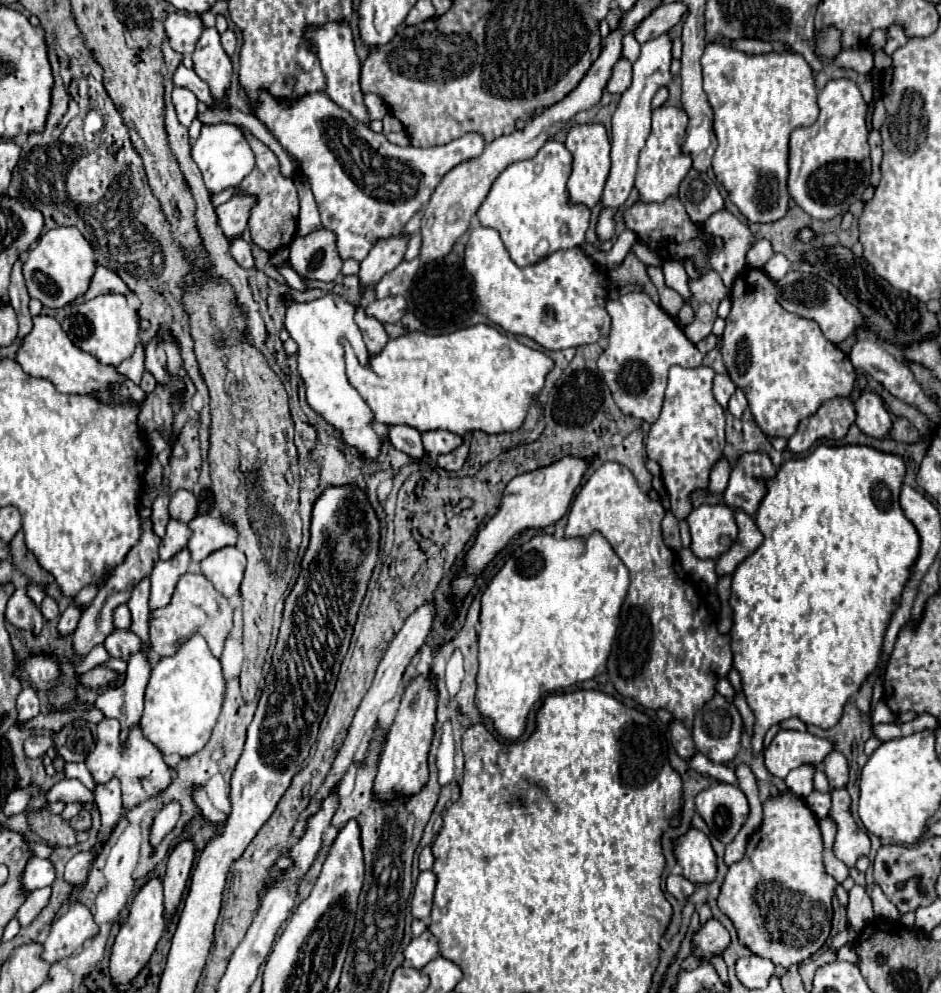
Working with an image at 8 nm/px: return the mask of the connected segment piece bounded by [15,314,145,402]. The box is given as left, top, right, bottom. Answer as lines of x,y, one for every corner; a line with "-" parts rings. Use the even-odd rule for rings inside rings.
45,314
33,316
33,330
23,338
15,354
15,360
19,362
25,374
35,378
47,378
57,386
59,392
65,392
65,394
97,394
97,398
109,402
111,394
105,392
105,388
111,382
119,382
121,384
119,396
123,402
129,398
133,398
135,402
141,402
141,398
145,398
145,392
133,382
129,382
125,376
117,374
113,366
103,366
91,354
85,354
81,348
77,348
53,316
45,316

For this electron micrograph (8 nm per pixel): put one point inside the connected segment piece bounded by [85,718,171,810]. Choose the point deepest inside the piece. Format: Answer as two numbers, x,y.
139,765

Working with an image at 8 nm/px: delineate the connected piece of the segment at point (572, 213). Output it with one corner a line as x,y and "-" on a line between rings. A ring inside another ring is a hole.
549,140
549,142
537,152
535,158
521,160
521,162
515,162
515,164
507,166
507,168
497,176
497,180
493,182
493,186
491,186
485,202
479,206
479,210
477,210
479,222
481,222
483,226
495,228
495,230
501,234
501,240
503,240
503,244
505,244
511,260
513,260
517,266
533,264
533,262
535,262
535,254
541,259
551,254
551,252
555,252
555,250
567,250
567,248
581,246
581,242
585,240
585,232
587,232
587,228
589,228
591,210
589,210
587,206
583,206
583,204
573,204
573,202
569,202
569,192
567,192
567,186
565,186
565,184
567,184
569,174
571,174
571,162
573,162
573,156
571,156
571,152
565,148
565,144
563,144
563,142
557,142
557,140
-
561,224
569,224
569,232
567,232
567,234
561,232

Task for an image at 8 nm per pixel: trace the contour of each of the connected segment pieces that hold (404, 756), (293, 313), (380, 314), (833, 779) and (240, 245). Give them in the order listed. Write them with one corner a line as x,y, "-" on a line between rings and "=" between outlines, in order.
433,674
429,676
417,676
403,692
395,722
391,724
391,730
387,734
387,744
381,754
379,762
379,772
375,778
375,794
381,800
389,800
399,794
415,794
425,786
429,778
429,768
427,768
427,756
431,750
433,742
433,732
435,732
435,722
437,722
437,678
=
291,294
283,296
283,306
285,306
285,320
283,320
283,328
291,334
291,338
297,342
299,350
299,374
305,382
307,388
307,402
313,410
317,410
327,422
331,422
343,436
343,442
349,446
359,448
365,456
375,458
379,454
379,442
385,438
385,430
375,430
375,422
373,422
373,414
369,410
369,406
365,404
365,400
357,394
357,390
349,384
347,374
345,374
345,358
343,358
343,344
341,340
347,340
353,348
355,354
359,358
359,362
367,362
369,352
365,348
365,342
361,338
361,330
357,328
353,314
355,314
355,306
349,304
341,294
325,294
321,298
315,298
311,302
297,302
293,300
=
389,296
375,300
367,306
367,314
379,318
381,322
399,322
407,314
407,300
403,296
=
841,752
827,754
827,758
823,760
823,772
827,774
831,788
843,788
847,784
847,778
849,778
845,756
=
241,236
231,242
231,254
233,254
233,258
235,258
243,268
251,268
251,266
253,266
251,244
245,242

